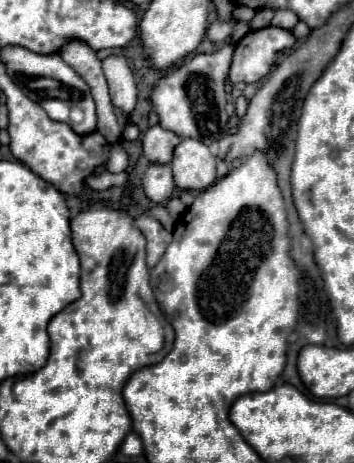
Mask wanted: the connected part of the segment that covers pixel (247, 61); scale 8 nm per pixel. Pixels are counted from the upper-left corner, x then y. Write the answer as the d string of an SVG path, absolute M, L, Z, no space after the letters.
M285 28L251 30L235 48L229 72L231 82L257 82L271 70L271 58L283 50L293 48L297 38Z

